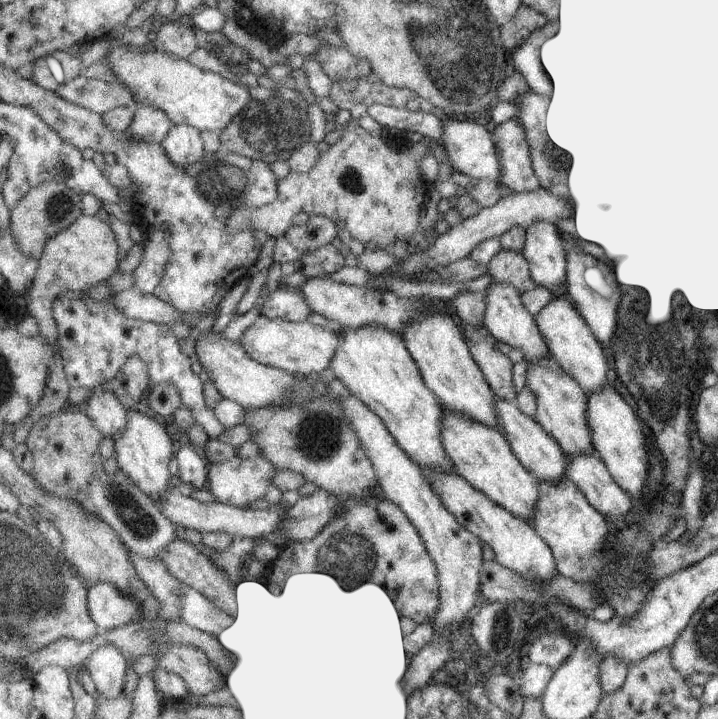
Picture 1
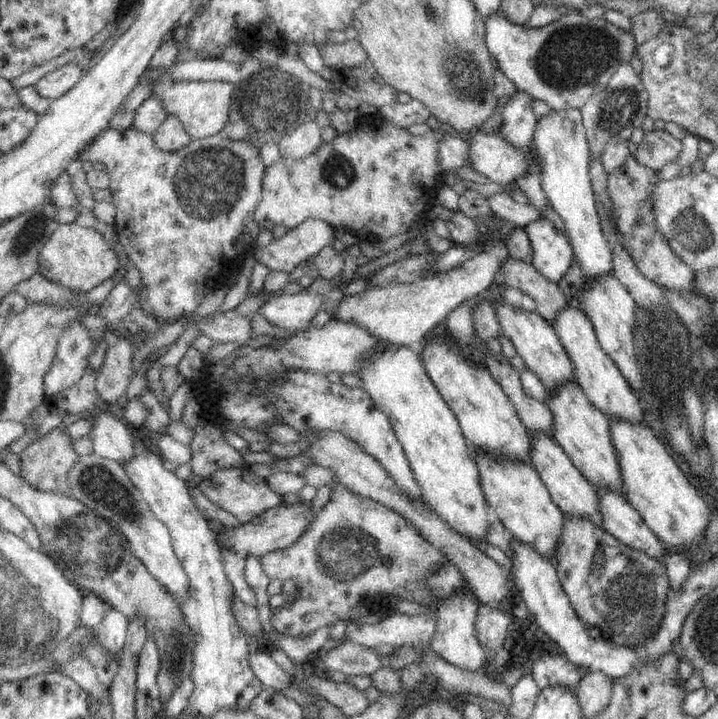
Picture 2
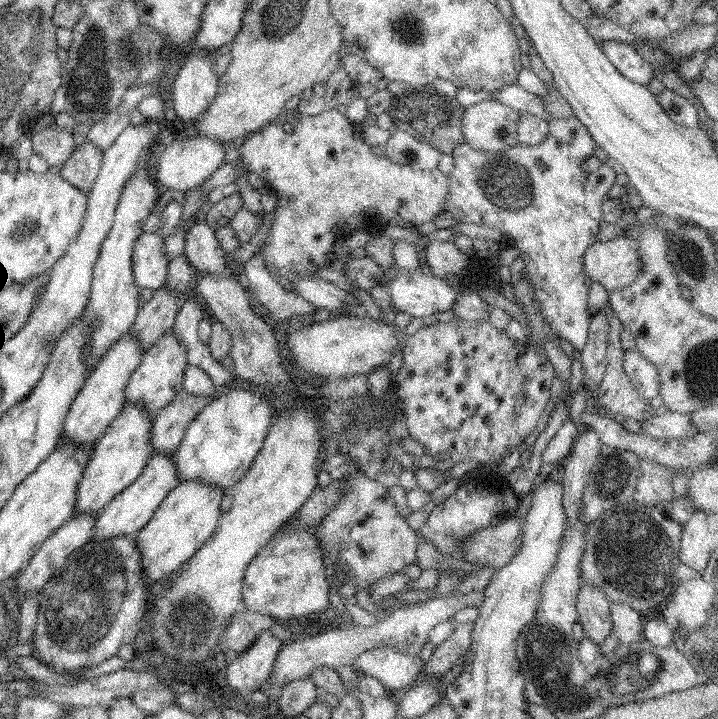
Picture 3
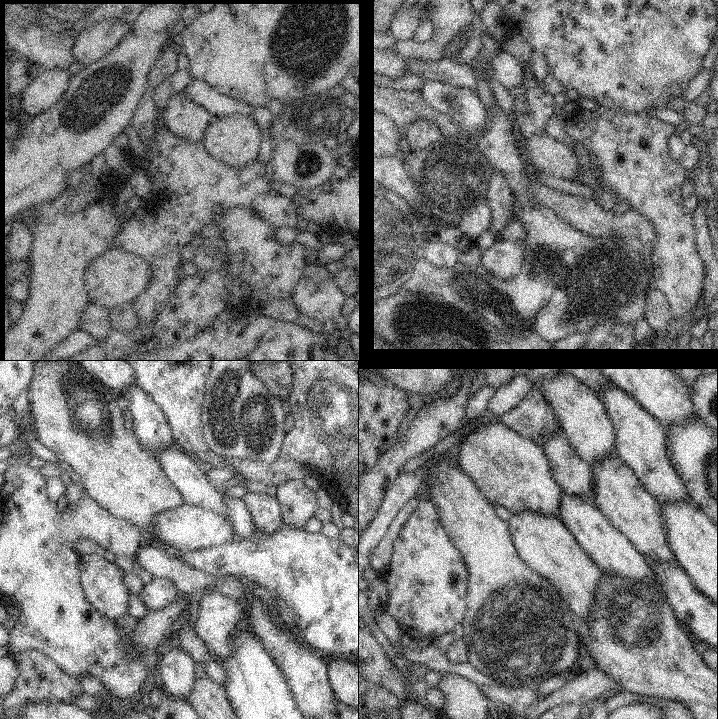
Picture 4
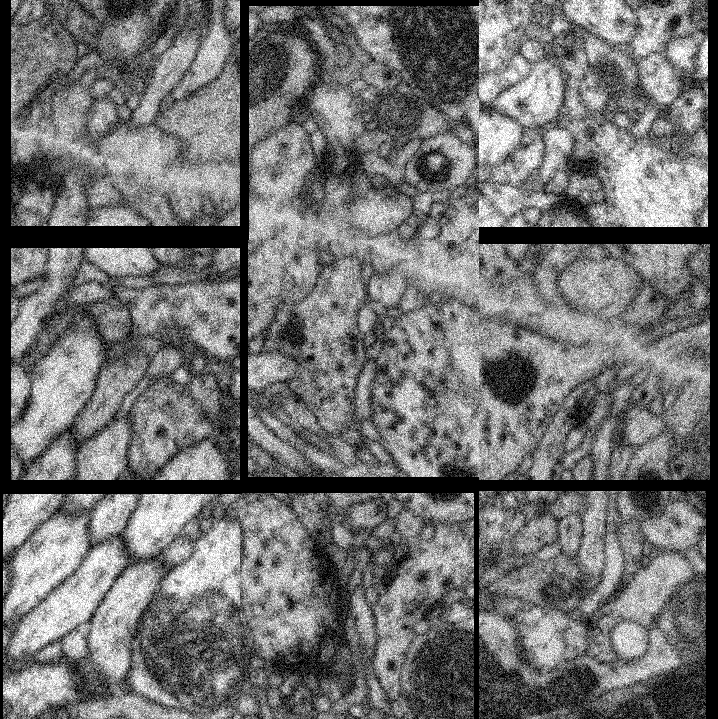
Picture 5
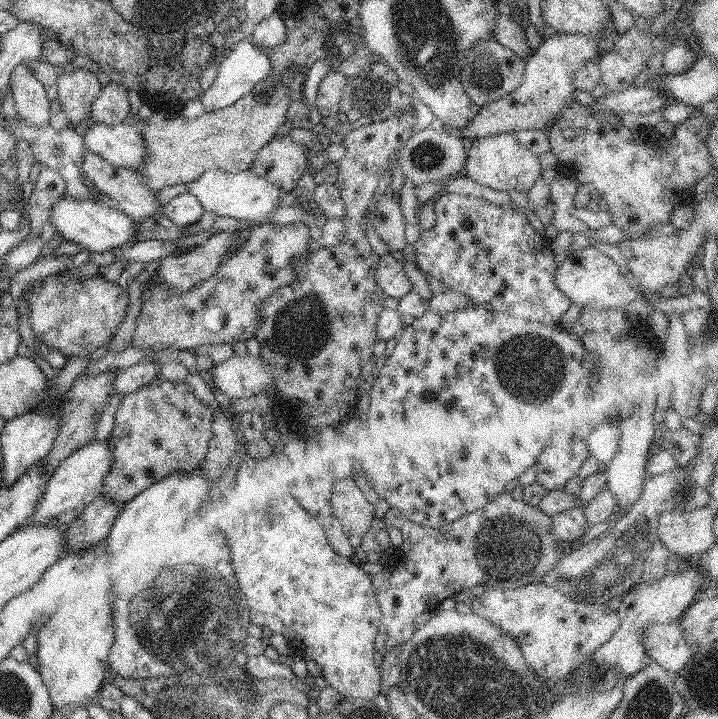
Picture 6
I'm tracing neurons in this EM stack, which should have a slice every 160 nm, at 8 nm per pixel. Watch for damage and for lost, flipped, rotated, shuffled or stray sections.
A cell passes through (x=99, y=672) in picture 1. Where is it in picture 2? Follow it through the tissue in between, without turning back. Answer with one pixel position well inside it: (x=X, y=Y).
(x=114, y=635)

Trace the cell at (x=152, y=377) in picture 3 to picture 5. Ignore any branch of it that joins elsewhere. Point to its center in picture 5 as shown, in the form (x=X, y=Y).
(x=99, y=462)

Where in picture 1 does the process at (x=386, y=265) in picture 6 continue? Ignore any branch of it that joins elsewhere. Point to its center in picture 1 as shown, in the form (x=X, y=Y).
(x=285, y=305)

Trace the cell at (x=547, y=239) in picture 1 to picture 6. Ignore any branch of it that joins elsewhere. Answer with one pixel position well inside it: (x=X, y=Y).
(x=100, y=229)

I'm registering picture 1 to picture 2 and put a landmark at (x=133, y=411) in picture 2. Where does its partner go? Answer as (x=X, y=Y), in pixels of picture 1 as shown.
(x=140, y=410)

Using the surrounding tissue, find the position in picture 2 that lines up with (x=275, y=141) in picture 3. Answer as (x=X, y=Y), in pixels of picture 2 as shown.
(x=436, y=143)

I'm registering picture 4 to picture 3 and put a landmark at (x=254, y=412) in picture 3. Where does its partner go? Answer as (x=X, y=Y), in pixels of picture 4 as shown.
(x=464, y=424)

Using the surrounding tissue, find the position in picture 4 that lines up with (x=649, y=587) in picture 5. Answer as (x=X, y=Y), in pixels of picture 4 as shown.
(x=412, y=205)

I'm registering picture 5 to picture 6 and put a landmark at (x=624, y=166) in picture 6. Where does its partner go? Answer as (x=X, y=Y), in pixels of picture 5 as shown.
(x=620, y=158)

